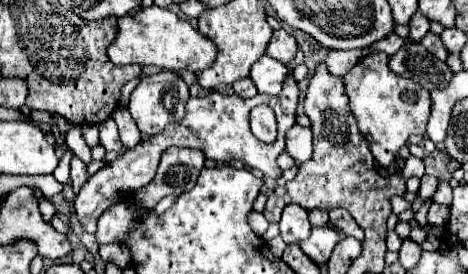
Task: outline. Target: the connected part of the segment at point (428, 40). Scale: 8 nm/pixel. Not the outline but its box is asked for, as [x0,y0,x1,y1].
[421,33,449,61]

